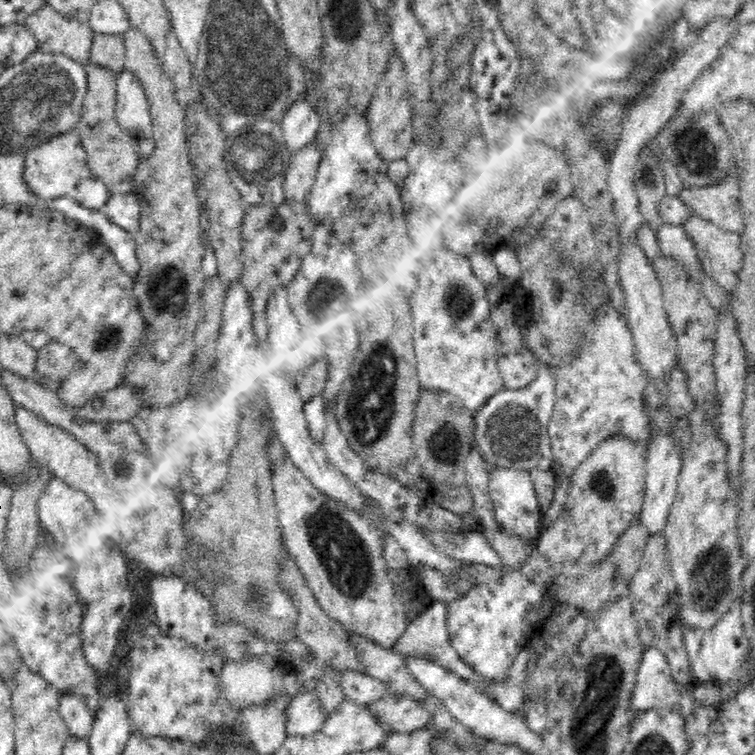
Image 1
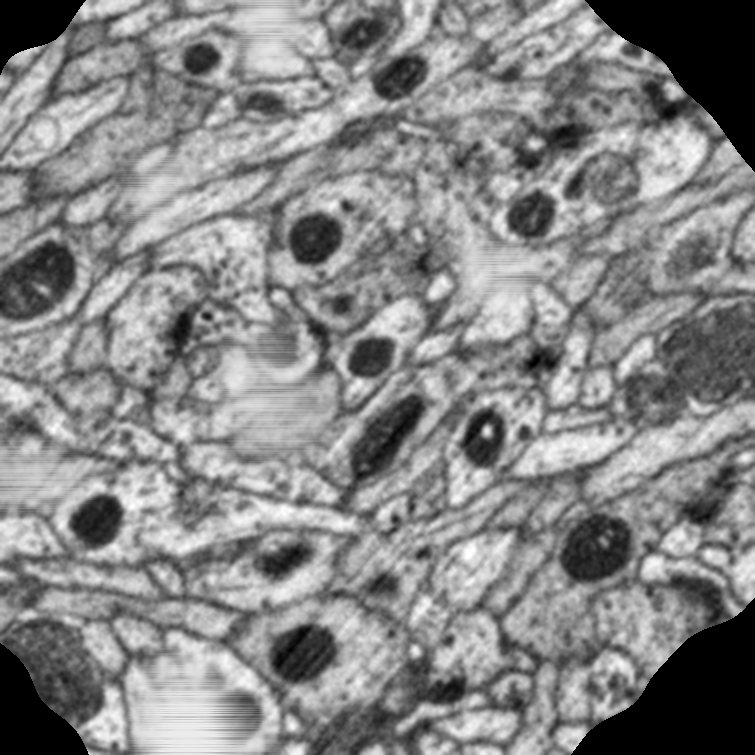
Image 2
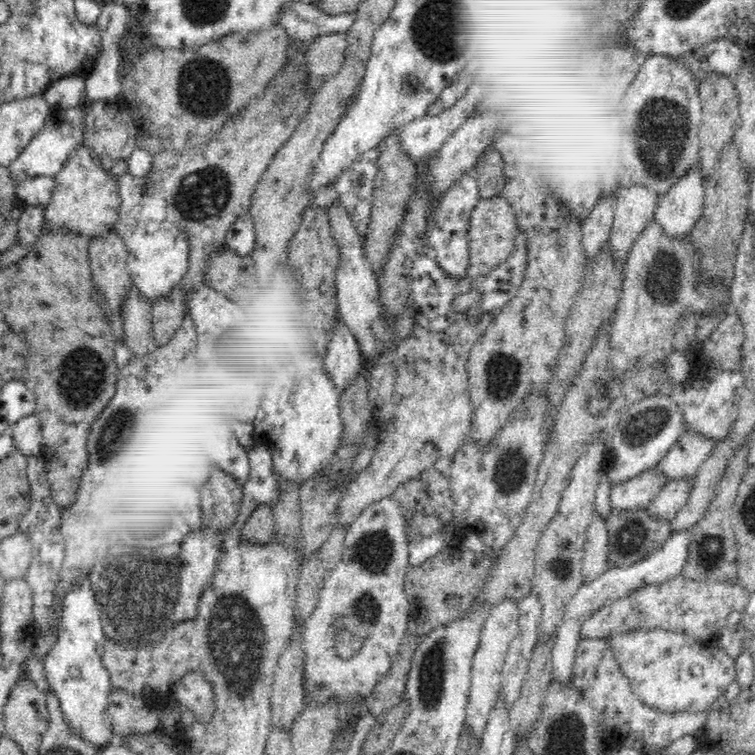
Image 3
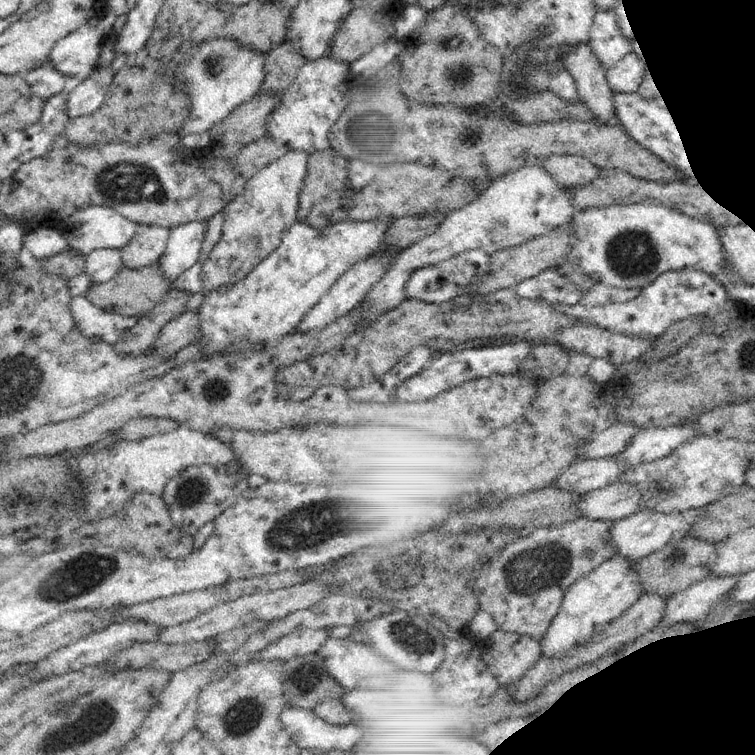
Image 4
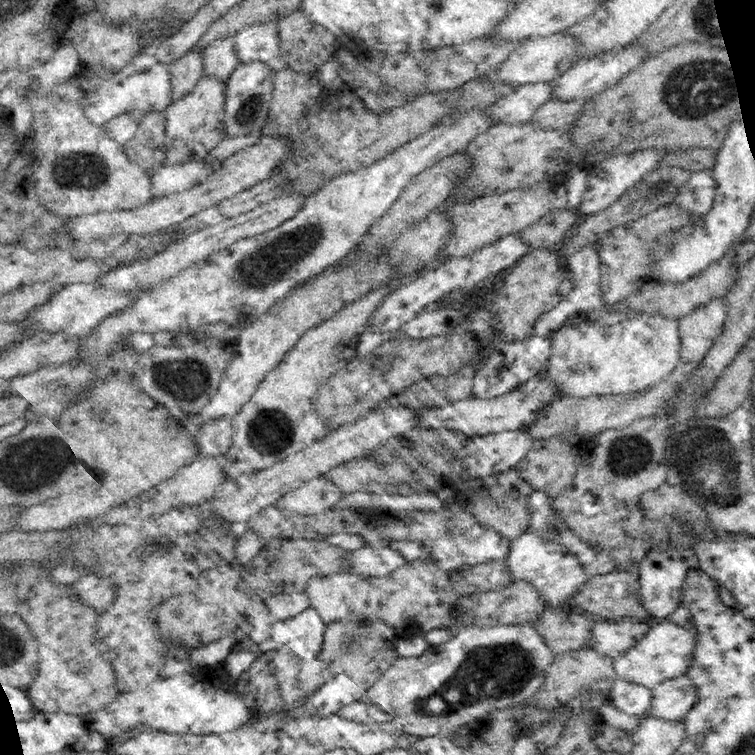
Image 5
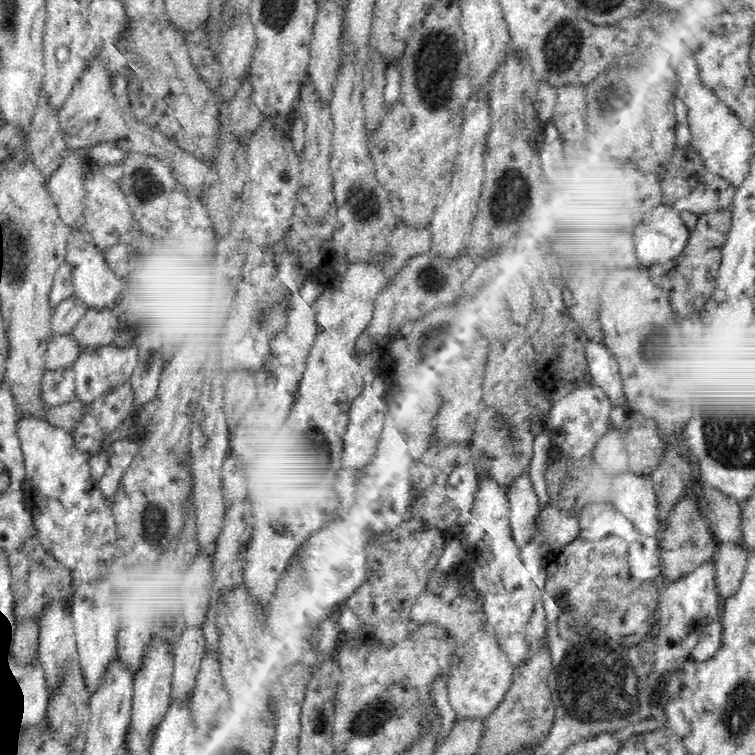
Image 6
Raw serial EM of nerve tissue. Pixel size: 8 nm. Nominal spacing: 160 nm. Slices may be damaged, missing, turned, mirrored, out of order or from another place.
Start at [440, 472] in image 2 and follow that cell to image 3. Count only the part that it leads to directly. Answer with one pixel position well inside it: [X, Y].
[231, 274]

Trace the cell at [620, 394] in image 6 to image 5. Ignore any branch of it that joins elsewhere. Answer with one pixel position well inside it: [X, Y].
[368, 562]

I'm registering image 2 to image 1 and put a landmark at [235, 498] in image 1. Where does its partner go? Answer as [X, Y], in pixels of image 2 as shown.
[391, 602]

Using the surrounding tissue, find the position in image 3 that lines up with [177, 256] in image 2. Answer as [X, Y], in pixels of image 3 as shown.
[585, 266]

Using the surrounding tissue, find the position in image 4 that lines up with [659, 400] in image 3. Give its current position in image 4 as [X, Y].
[429, 632]

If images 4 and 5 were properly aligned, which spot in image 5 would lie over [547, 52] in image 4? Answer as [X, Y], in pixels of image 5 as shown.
[741, 455]

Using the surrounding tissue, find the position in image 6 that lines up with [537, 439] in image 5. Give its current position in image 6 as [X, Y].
[515, 517]

